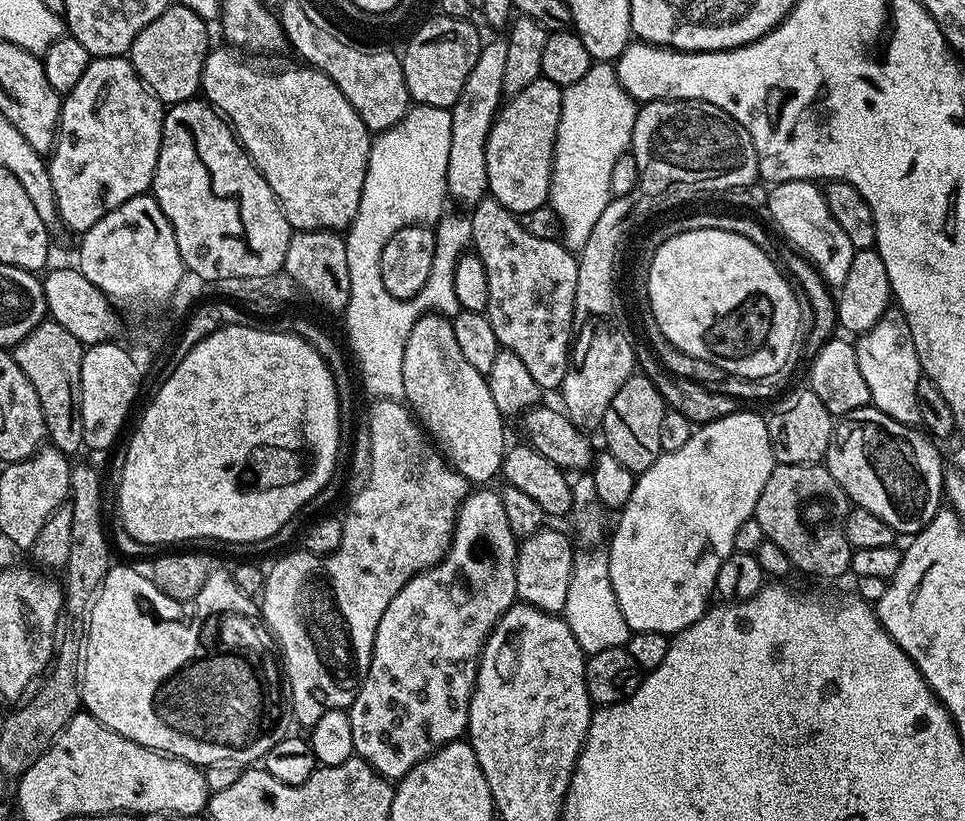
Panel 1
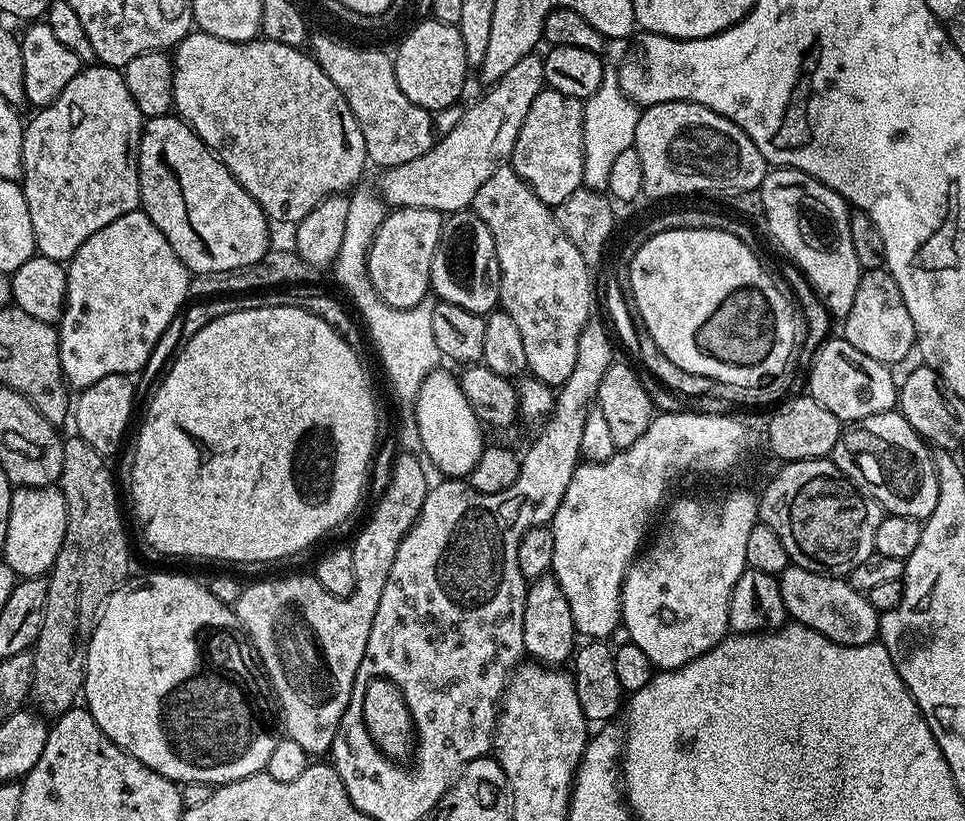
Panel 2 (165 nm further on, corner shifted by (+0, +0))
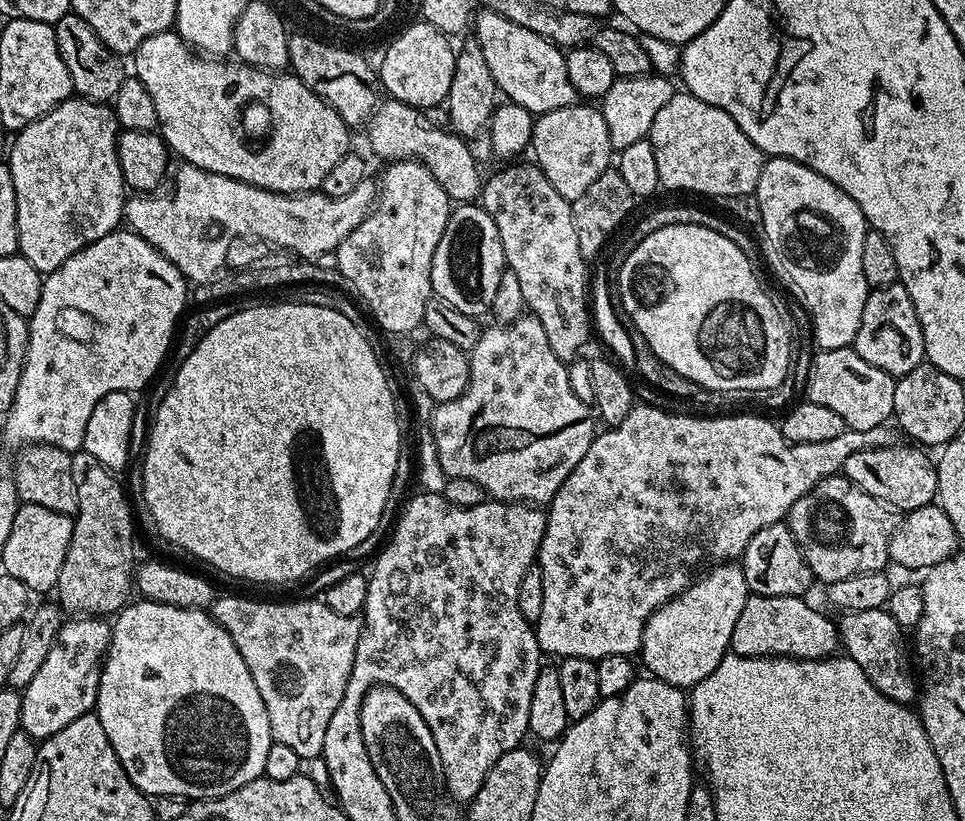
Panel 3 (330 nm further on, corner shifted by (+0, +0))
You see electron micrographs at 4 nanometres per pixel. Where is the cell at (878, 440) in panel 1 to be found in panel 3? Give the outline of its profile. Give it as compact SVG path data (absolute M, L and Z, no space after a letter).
M893 442L884 448L858 450L846 458L842 472L862 490L866 490L866 494L907 514L918 506L926 506L936 500L936 465L923 447L903 443Z

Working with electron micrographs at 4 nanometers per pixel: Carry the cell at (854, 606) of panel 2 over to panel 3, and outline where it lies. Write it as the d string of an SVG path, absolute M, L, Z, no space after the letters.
M887 609L878 610L864 610L854 611L852 613L845 613L838 622L840 629L841 645L844 647L845 653L851 657L852 660L858 662L862 666L863 672L872 682L880 693L886 694L892 701L897 701L899 704L913 703L918 696L918 684L915 675L910 672L910 652L906 650L904 640L904 630L900 628L895 622L894 618L890 617Z

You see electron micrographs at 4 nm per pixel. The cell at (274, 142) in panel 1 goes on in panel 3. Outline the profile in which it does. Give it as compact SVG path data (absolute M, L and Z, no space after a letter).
M175 30L159 32L134 54L134 74L154 98L158 114L158 131L165 144L181 157L183 163L193 164L207 172L229 176L271 192L315 192L322 178L334 170L338 158L350 150L350 126L342 122L338 110L330 106L306 82L288 70L265 70L249 64L231 62L224 58L209 58L188 47Z

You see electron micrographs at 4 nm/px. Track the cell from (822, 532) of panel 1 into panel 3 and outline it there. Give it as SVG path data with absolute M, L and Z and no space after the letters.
M843 474L827 476L818 482L794 506L790 506L786 523L794 534L806 562L810 566L813 577L825 585L838 582L838 578L850 578L850 574L864 574L866 572L883 572L889 567L888 551L890 538L894 530L900 525L901 517L889 505L883 504L878 498L866 494Z

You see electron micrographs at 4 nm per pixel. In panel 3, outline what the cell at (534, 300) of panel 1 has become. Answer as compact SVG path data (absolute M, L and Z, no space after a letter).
M534 162L528 164L512 164L492 177L485 179L478 197L479 203L494 218L494 226L498 226L498 238L502 238L504 263L506 268L514 272L522 286L524 307L531 315L542 322L542 330L546 330L546 338L554 354L565 362L571 362L581 355L580 352L588 344L588 335L593 335L594 321L590 311L590 268L579 249L578 237L574 232L571 217L572 205L554 186L550 186L550 178L542 174L542 170Z

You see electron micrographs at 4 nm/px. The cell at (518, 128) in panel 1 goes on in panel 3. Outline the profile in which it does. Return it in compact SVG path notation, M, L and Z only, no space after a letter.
M584 102L539 113L532 125L530 152L536 155L533 156L534 163L542 170L542 174L550 178L550 186L554 186L554 190L558 190L558 194L570 202L590 190L594 180L608 170L614 160L606 118L600 113L599 107Z

